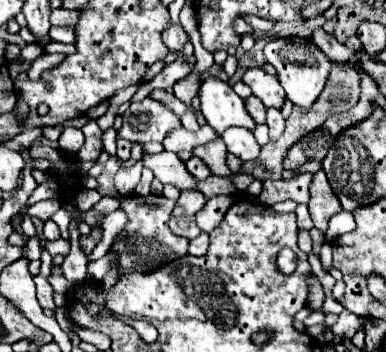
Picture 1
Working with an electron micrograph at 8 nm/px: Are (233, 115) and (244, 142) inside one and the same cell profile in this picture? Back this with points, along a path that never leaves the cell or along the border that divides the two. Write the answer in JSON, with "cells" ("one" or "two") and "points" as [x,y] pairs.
{"cells":"two","points":[[220,135],[223,132],[225,132],[225,130],[228,130],[230,127],[233,126],[245,127],[253,131]]}

